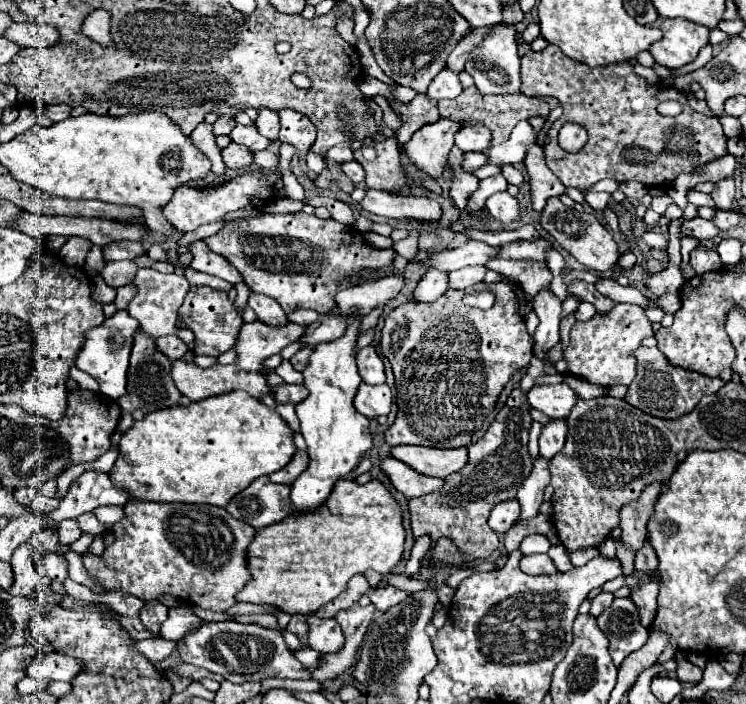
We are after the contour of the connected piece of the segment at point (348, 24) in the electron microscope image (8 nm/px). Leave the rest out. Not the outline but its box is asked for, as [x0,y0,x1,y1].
[335,17,357,47]

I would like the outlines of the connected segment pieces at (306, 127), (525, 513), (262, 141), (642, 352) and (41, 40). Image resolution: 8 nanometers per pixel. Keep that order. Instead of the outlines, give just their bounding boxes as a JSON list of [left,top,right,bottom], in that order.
[[277,109,315,153],[517,457,549,519],[229,125,271,151],[625,347,725,419],[3,23,61,47]]

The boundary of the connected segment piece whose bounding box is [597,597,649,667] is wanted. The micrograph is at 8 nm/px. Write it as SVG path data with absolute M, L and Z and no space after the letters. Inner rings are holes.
M629 597L615 599L611 607L597 617L597 627L609 639L609 653L615 667L619 667L629 653L641 649L649 637L647 629L639 623L637 607Z

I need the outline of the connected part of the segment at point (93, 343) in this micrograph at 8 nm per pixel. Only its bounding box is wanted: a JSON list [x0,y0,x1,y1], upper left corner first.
[75,309,139,401]

